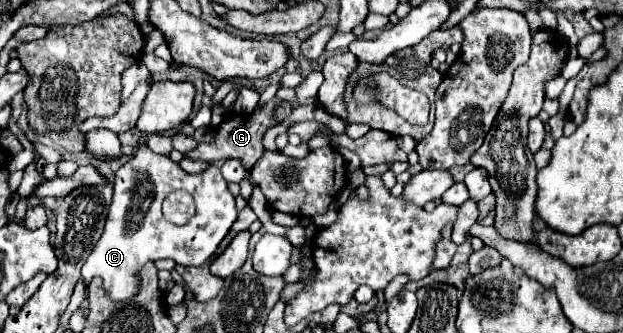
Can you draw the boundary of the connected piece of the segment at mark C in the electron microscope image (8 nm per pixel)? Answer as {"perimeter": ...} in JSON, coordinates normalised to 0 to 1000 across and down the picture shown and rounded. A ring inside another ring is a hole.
{"perimeter":[[[226,426],[223,456],[188,511],[185,589],[172,637],[169,691],[133,793],[133,841],[143,853],[152,829],[162,829],[172,883],[185,907],[197,907],[220,883],[220,817],[233,787],[274,775],[294,799],[323,799],[348,751],[377,661],[377,595],[364,571],[364,547],[348,498],[335,498],[323,523],[300,523],[271,468],[249,462]],[[281,571],[297,571],[313,607],[313,643],[291,679],[271,667],[258,631],[265,595]],[[207,640],[217,640],[217,679],[207,679]]]}

